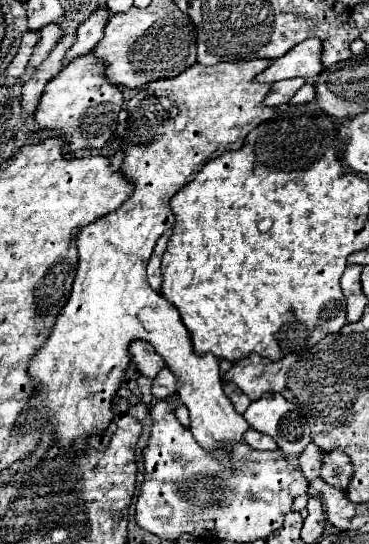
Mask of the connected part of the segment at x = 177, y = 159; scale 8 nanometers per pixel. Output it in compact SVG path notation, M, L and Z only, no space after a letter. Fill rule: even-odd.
M269 59L219 62L211 67L195 63L173 79L155 81L151 87L141 89L139 95L135 95L127 103L129 119L127 129L121 135L121 151L125 153L121 169L123 175L135 183L135 191L115 213L107 213L101 219L89 223L77 235L79 269L75 275L71 297L63 311L57 315L57 323L51 327L51 335L29 361L29 375L37 381L37 397L33 401L35 407L29 411L29 417L49 417L55 429L55 441L61 447L71 445L75 439L87 433L105 429L111 423L111 399L119 389L121 377L129 369L129 343L133 339L151 343L157 355L163 357L165 365L177 377L177 395L191 411L191 433L193 437L197 437L199 445L213 453L221 463L227 463L229 457L215 445L219 441L243 441L243 433L249 429L249 423L243 419L243 415L235 413L231 401L221 389L219 359L209 353L195 355L189 331L183 325L179 311L157 291L151 289L145 269L157 239L173 227L173 213L169 211L171 197L211 159L211 155L213 159L217 159L225 151L241 149L249 131L253 131L257 125L261 125L273 115L273 107L263 105L263 99L269 93L271 85L255 83L255 77L271 63L273 61Z

